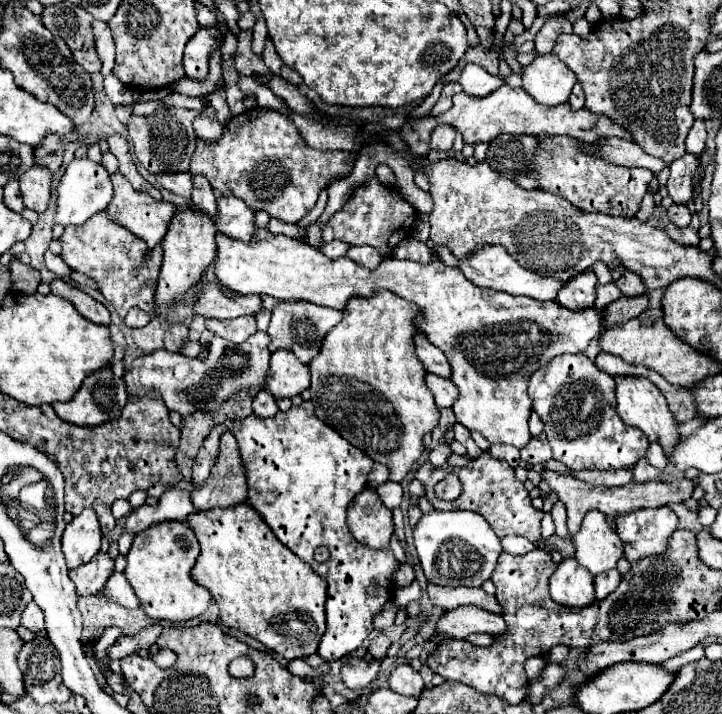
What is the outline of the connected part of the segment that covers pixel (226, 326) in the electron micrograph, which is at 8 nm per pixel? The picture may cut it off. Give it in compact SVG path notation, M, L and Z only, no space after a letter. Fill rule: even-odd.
M244 315L238 318L220 320L218 318L208 318L206 320L208 330L212 330L216 336L232 340L236 344L240 344L242 340L246 340L248 336L252 336L256 332L256 322L254 316Z

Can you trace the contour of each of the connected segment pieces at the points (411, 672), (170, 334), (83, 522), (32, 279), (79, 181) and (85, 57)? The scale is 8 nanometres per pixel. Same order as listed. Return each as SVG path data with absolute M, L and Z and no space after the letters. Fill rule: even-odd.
M400 664L390 674L390 688L400 694L418 698L424 688L424 680L422 680L420 672L416 672L410 664Z
M172 324L164 338L164 348L168 352L178 352L188 342L188 328L184 324Z
M86 508L82 514L74 516L74 520L66 524L62 536L62 552L68 568L78 568L90 562L100 550L100 540L102 532L92 508Z
M14 260L10 266L12 272L12 282L14 282L14 290L22 292L22 294L34 294L38 284L40 284L40 272L32 266L20 264L18 260Z
M88 156L74 158L64 172L56 194L58 194L56 222L62 226L70 226L70 224L76 226L76 224L84 224L90 216L94 216L96 212L100 212L108 206L108 202L112 198L112 182L110 182L108 170L102 164L92 162Z
M96 50L92 52L74 52L74 60L86 70L86 72L100 72L100 58Z

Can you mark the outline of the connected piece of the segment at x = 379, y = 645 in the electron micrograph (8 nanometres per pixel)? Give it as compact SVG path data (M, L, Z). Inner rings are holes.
M380 634L380 636L376 636L376 638L370 642L368 652L374 656L374 660L382 660L382 658L386 656L386 650L390 648L390 644L392 644L392 640L390 640L388 636Z

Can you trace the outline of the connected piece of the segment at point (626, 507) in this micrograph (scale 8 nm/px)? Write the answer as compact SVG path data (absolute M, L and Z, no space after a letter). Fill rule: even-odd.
M542 470L540 472L542 480L548 482L548 486L558 494L558 498L566 504L566 510L568 510L568 538L560 538L560 536L552 536L548 542L540 540L536 544L536 548L540 550L546 550L546 552L560 552L562 558L570 558L574 556L574 542L572 542L572 536L576 534L576 530L580 530L580 524L582 524L582 518L586 512L590 510L600 510L604 514L624 514L624 512L632 512L632 510L638 510L638 508L658 508L658 506L664 506L664 504L672 504L672 502L684 502L686 498L690 498L692 494L692 488L694 488L694 482L688 480L688 478L680 478L676 482L670 482L670 484L664 484L664 482L630 482L626 486L616 486L616 488L606 488L606 486L592 486L592 484L586 484L586 482L580 482L576 480L574 476L562 476L558 472L552 472L552 470Z

